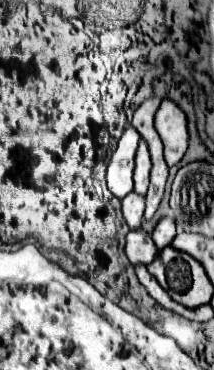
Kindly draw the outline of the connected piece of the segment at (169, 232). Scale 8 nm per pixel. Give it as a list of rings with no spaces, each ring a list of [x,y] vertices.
[[[165,216],[159,220],[159,224],[155,226],[153,234],[151,234],[157,250],[163,250],[165,246],[169,246],[175,238],[175,226],[173,226],[173,218],[171,216]]]

